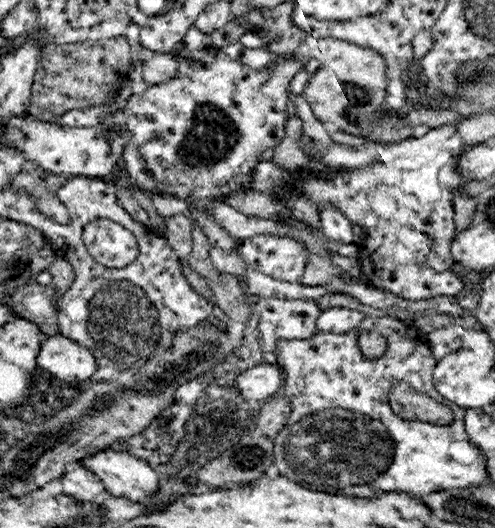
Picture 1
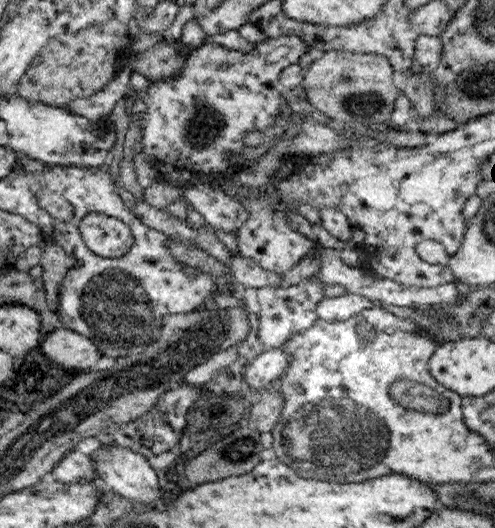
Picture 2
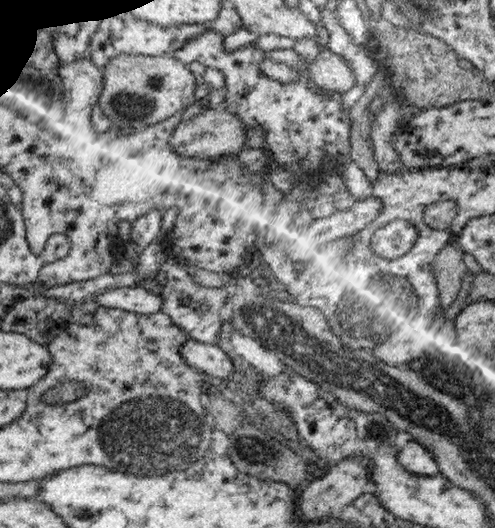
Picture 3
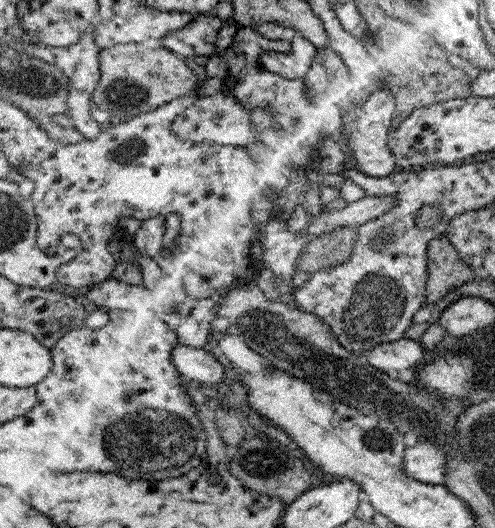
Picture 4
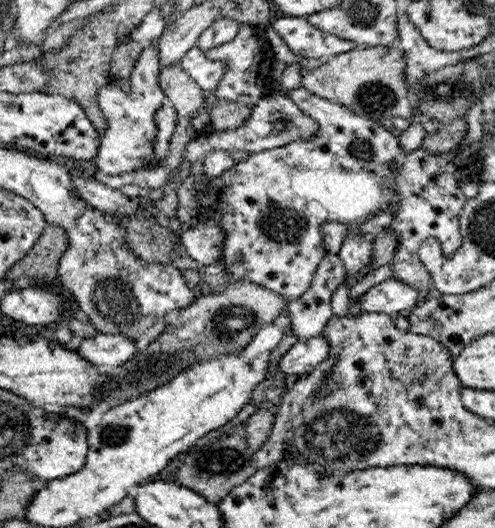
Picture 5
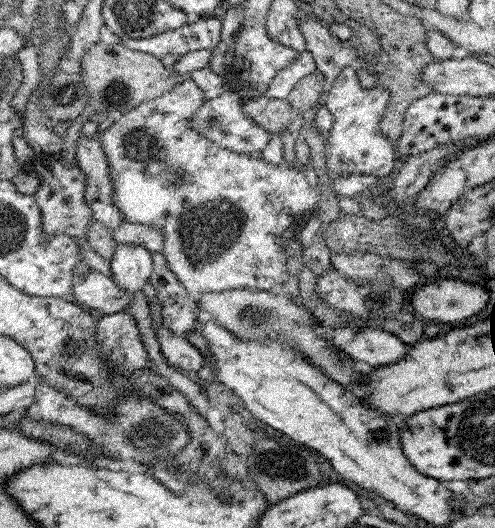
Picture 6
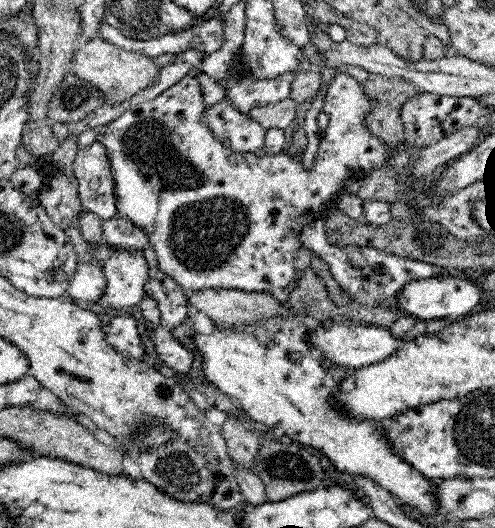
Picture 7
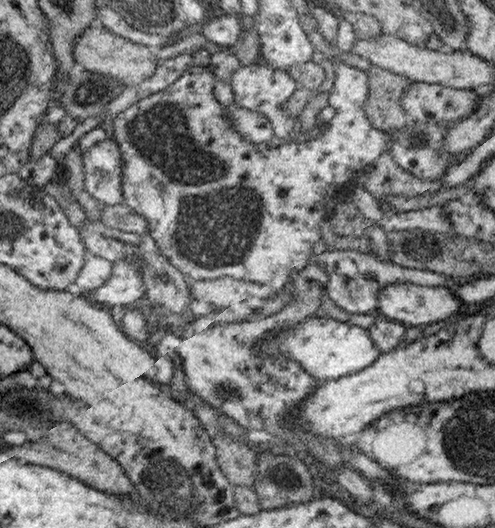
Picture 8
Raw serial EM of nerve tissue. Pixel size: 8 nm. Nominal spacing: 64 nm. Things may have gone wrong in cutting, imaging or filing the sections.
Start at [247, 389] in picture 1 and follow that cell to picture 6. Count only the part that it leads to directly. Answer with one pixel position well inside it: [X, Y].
[183, 355]

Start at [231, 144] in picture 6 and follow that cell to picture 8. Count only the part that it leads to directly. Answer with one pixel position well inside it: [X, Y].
[254, 127]

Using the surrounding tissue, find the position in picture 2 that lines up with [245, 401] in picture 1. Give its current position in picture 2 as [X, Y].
[239, 391]

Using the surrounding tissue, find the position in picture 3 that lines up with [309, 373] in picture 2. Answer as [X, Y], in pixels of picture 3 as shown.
[179, 369]

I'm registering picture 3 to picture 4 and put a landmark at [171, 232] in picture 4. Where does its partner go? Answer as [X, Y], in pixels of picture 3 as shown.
[161, 232]

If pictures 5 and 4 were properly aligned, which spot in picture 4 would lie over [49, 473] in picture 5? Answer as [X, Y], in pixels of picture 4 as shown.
[441, 478]

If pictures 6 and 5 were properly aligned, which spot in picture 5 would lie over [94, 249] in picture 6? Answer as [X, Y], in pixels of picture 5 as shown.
[400, 249]

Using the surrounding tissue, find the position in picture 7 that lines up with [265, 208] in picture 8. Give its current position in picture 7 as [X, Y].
[255, 216]

